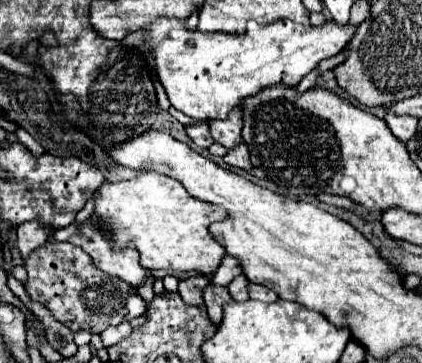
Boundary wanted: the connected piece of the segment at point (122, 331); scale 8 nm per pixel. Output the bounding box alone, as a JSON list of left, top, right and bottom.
[101,321,131,347]

